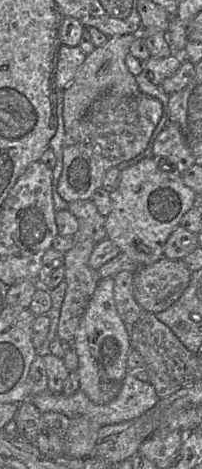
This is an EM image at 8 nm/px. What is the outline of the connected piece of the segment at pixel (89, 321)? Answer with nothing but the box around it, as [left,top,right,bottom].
[74,277,131,404]

